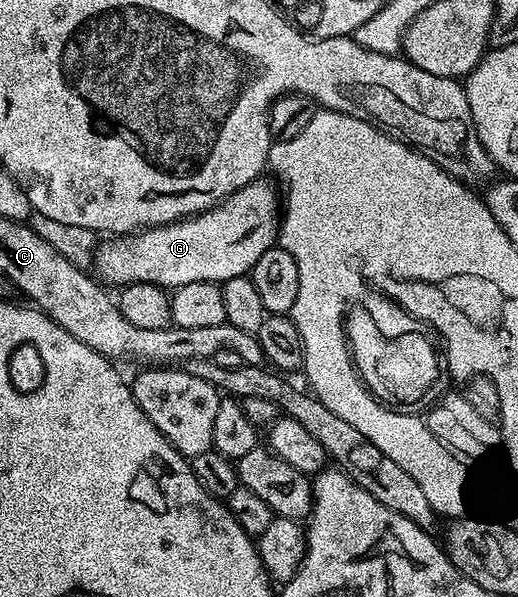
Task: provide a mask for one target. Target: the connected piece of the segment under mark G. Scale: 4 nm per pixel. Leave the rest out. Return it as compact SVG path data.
M259 178L206 212L186 216L171 224L103 239L93 255L93 271L107 285L148 282L167 290L175 290L190 282L222 286L227 280L245 276L256 262L260 262L264 250L278 244L283 201L279 189L271 184L266 178Z

